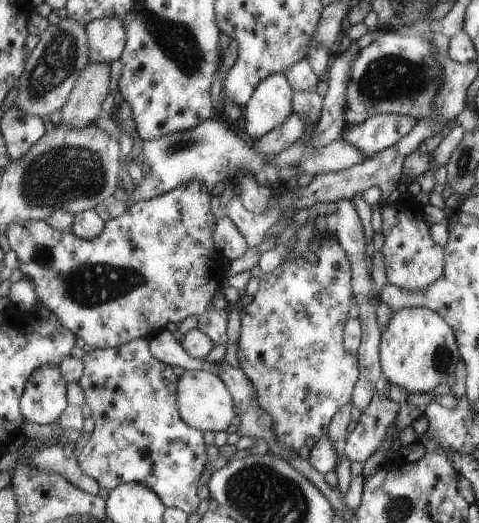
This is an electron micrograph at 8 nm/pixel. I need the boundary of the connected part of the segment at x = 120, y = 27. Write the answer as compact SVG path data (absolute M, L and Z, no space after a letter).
M119 16L95 18L85 25L85 31L89 62L109 63L120 57L126 42L126 29Z

